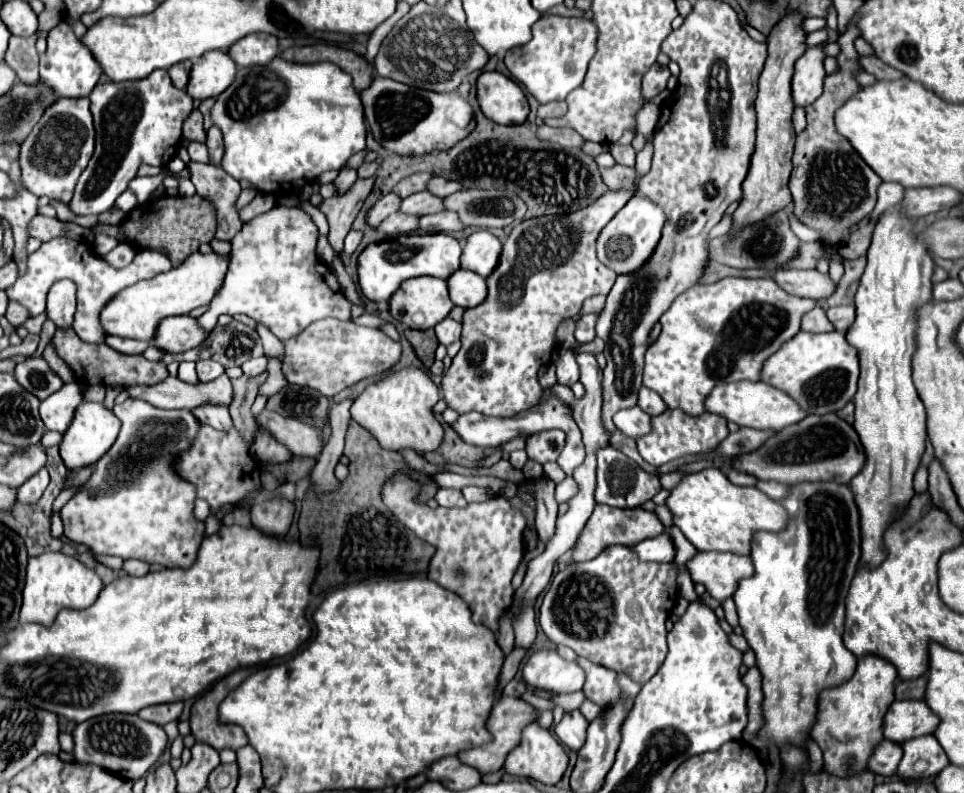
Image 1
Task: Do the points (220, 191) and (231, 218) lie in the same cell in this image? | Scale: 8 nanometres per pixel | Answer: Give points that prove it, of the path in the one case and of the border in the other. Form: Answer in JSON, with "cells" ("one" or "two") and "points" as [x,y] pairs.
{"cells":"one","points":[[225,203]]}

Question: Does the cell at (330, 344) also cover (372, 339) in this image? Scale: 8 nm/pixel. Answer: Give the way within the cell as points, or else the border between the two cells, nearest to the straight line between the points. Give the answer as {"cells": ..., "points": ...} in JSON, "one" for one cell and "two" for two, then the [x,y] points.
{"cells":"one","points":[[351,346]]}

